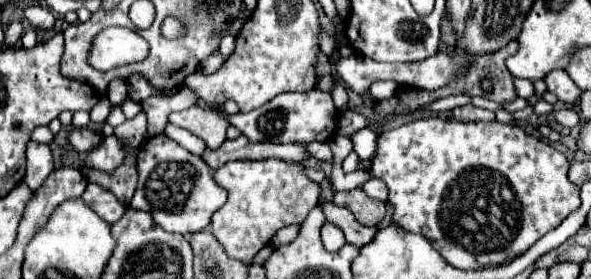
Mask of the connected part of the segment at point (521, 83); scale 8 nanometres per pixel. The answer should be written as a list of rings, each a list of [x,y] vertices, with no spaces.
[[[516,78],[514,80],[514,86],[516,86],[516,92],[520,98],[530,98],[534,94],[534,88],[532,88],[532,82],[530,80],[522,80],[522,78]]]

